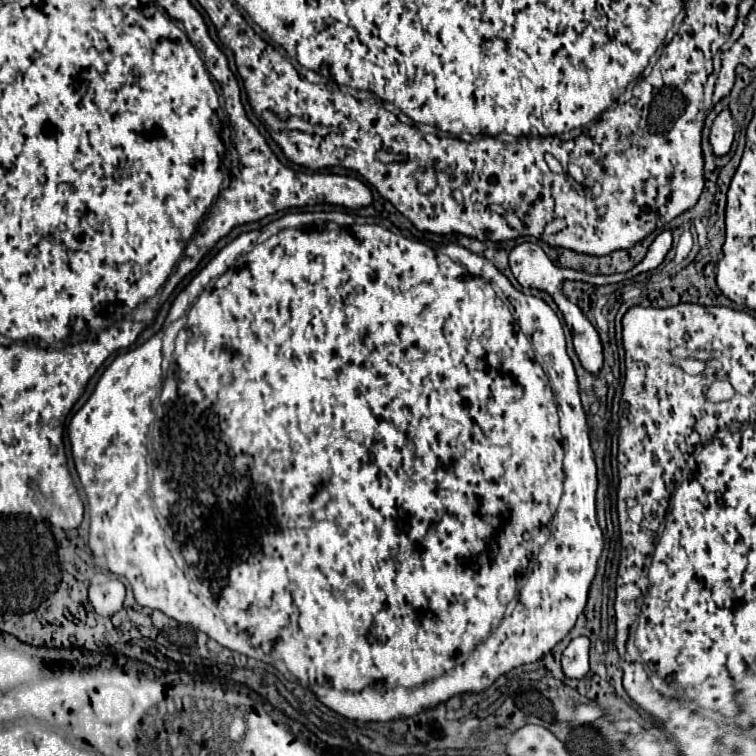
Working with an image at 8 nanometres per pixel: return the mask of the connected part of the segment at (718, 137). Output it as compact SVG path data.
M729 110L719 112L719 116L715 118L715 122L711 126L711 134L709 134L709 142L711 142L713 152L717 156L723 156L723 154L727 154L731 150L733 134L735 134L735 128L733 128L731 112Z

